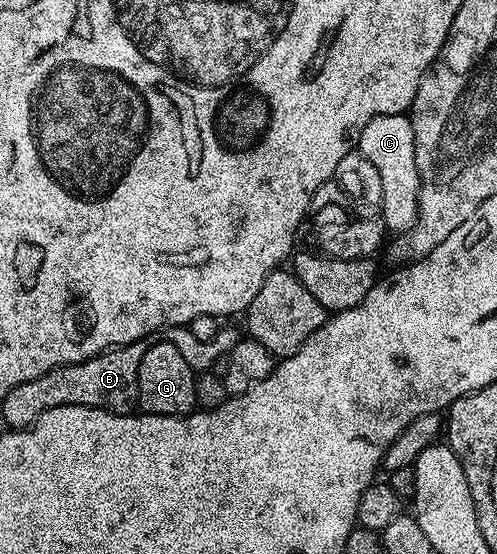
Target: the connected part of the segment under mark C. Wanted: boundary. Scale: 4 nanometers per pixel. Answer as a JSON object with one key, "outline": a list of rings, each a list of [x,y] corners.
{"outline":[[[406,114],[373,117],[369,125],[365,125],[357,149],[362,155],[369,157],[369,161],[373,161],[373,166],[377,168],[377,173],[381,177],[381,193],[383,194],[381,217],[386,228],[397,229],[396,231],[410,228],[415,221],[419,199],[419,170],[410,118]]]}

